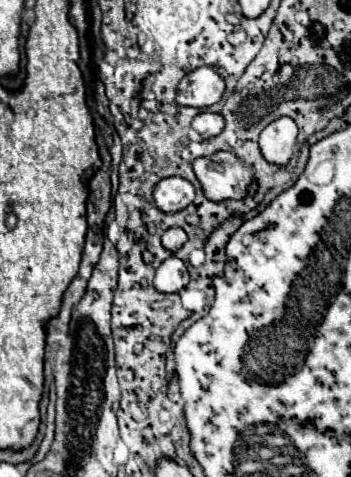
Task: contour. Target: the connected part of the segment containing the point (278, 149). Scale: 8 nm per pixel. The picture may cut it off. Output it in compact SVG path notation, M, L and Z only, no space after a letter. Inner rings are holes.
M278 118L268 124L260 134L262 156L276 166L286 166L294 154L296 146L296 122L292 118Z

